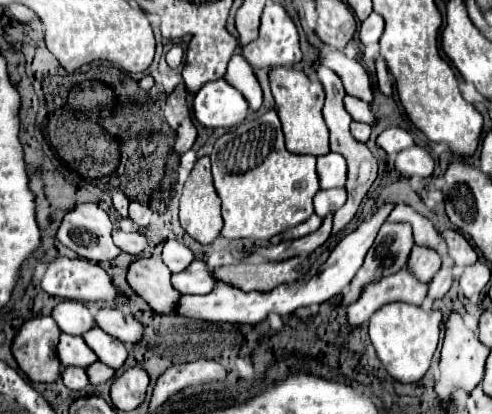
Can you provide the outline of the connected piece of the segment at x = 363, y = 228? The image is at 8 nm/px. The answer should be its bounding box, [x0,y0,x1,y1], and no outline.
[179,203,393,325]

